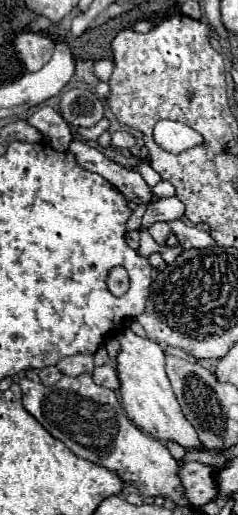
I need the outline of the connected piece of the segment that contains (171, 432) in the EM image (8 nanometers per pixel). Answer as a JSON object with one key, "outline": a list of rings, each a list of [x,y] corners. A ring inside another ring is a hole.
{"outline":[[[122,329],[118,333],[118,341],[122,345],[122,351],[118,355],[120,395],[122,395],[122,407],[126,409],[130,421],[162,443],[174,441],[188,451],[202,449],[198,433],[190,425],[190,421],[186,421],[178,401],[174,397],[170,381],[166,377],[162,347],[150,339],[142,339],[142,337],[134,335],[130,329]]]}

